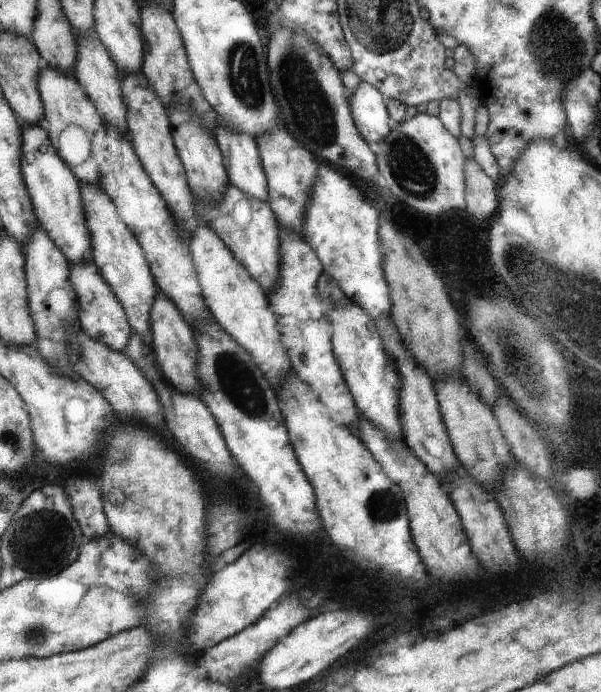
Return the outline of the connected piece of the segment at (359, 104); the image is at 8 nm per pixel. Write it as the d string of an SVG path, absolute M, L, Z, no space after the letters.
M361 82L353 90L350 105L352 105L353 119L365 141L370 146L381 143L390 132L388 128L390 116L386 105L382 102L381 92L375 85Z

